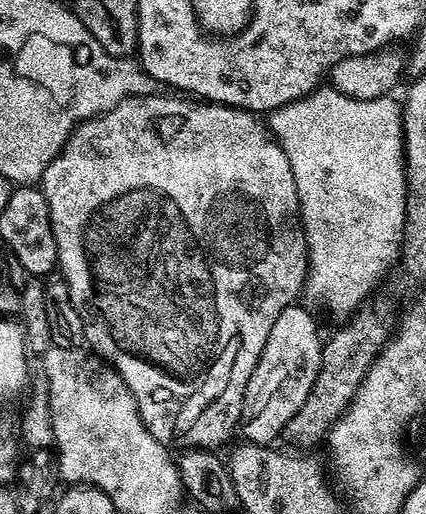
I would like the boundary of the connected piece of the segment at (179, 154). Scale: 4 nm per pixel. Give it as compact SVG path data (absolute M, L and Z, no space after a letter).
M155 93L146 98L127 98L114 108L110 108L105 114L98 114L95 118L88 119L87 122L79 123L66 140L62 152L46 168L42 179L42 189L46 196L46 204L50 208L50 224L56 241L58 270L63 274L66 284L70 288L70 300L74 304L74 308L80 313L84 340L90 347L91 353L95 354L97 358L103 358L108 365L113 366L120 373L126 388L132 393L132 399L136 402L138 412L142 416L142 424L146 424L146 428L150 432L150 436L154 436L154 440L158 440L169 448L216 450L232 433L237 433L246 384L258 364L258 356L262 356L262 348L266 348L266 340L270 336L270 328L274 328L274 320L278 320L278 316L282 316L284 309L293 305L301 297L304 282L308 279L308 249L304 239L304 225L300 222L300 201L298 200L298 188L294 184L294 172L290 172L290 160L286 160L286 152L282 152L282 148L272 137L267 125L261 119L259 122L256 119L259 117L253 111L238 110L235 106L209 104L203 100L189 100L184 96L176 96L180 98L160 97L159 93Z

